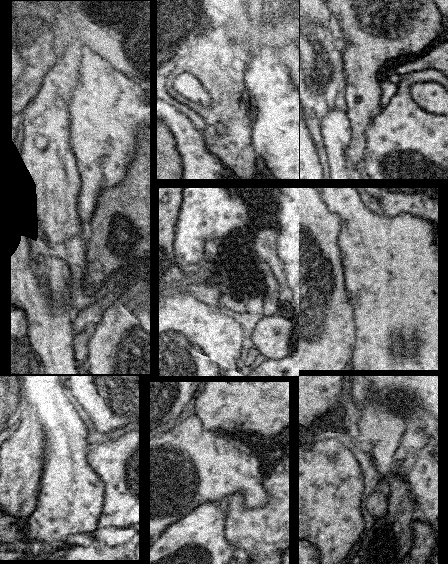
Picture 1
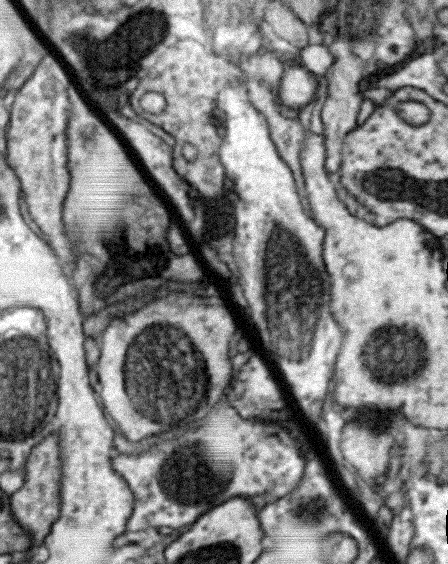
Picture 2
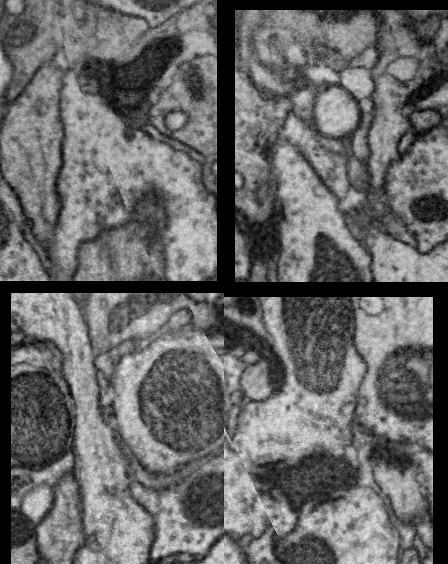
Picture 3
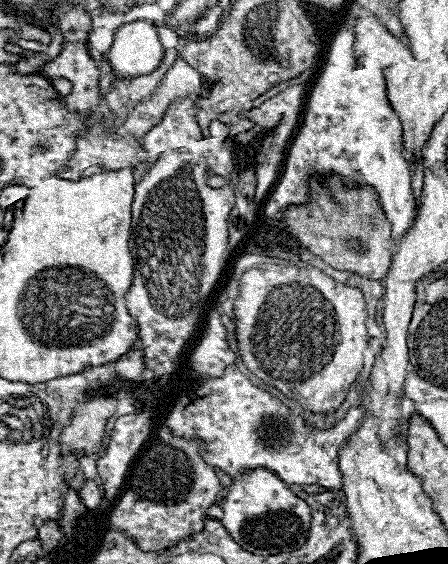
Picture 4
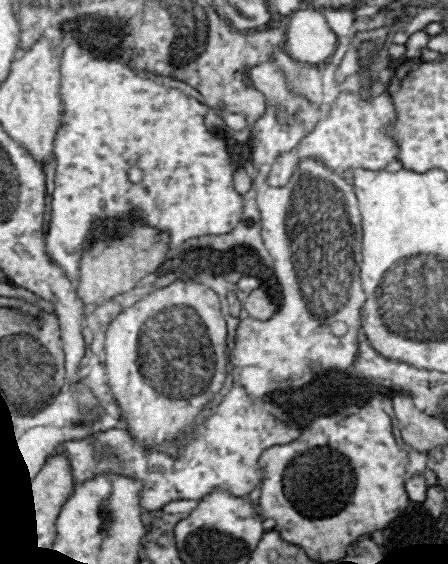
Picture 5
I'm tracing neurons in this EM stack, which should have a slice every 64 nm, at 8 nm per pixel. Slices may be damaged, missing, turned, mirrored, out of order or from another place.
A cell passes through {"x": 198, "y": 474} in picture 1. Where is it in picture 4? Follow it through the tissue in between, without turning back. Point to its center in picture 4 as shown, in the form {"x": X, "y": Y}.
{"x": 244, "y": 428}

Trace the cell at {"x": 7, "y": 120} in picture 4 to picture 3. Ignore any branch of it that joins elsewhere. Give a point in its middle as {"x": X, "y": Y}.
{"x": 447, "y": 189}

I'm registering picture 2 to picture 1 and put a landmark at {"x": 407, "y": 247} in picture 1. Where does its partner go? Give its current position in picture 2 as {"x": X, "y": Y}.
{"x": 399, "y": 255}

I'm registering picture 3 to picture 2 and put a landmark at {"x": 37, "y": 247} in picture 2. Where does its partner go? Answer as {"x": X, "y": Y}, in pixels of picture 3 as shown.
{"x": 33, "y": 265}

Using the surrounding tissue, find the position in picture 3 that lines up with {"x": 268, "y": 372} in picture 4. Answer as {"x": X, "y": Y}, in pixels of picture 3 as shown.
{"x": 213, "y": 441}

